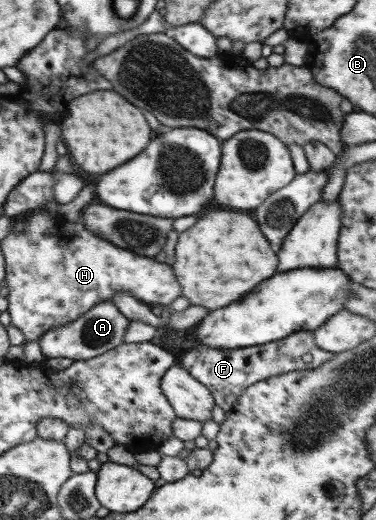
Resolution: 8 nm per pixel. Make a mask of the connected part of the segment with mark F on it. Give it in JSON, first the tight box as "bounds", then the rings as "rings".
{"bounds":[181,330,334,411],"rings":[[[302,330],[277,341],[237,349],[215,349],[199,345],[184,353],[181,367],[209,391],[215,405],[227,411],[249,385],[277,374],[313,369],[333,356],[334,353],[315,345],[312,332]]]}

